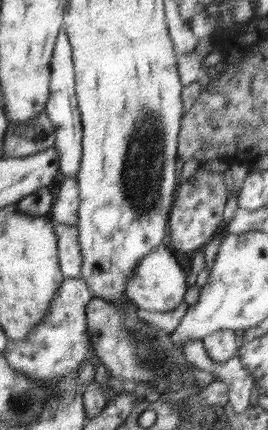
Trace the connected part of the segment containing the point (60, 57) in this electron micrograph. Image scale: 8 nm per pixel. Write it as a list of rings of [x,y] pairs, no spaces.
[[[61,33],[51,59],[50,95],[45,111],[55,131],[54,149],[60,159],[59,172],[64,176],[77,176],[82,161],[82,123],[75,92],[75,69],[71,46],[65,33]]]

